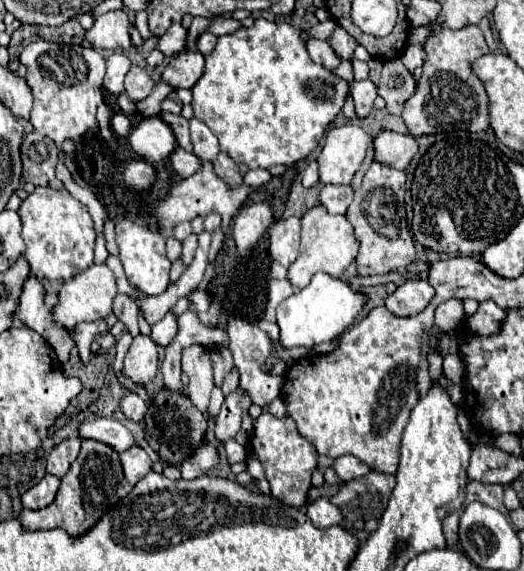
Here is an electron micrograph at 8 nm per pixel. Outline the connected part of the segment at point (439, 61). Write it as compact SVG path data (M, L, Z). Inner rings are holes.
M438 21L412 29L412 45L422 45L426 59L422 65L422 77L416 81L416 91L404 101L402 119L410 135L438 135L454 129L464 131L488 131L490 109L488 93L482 81L472 71L476 59L488 55L488 45L478 25L466 25L462 29L446 29Z

